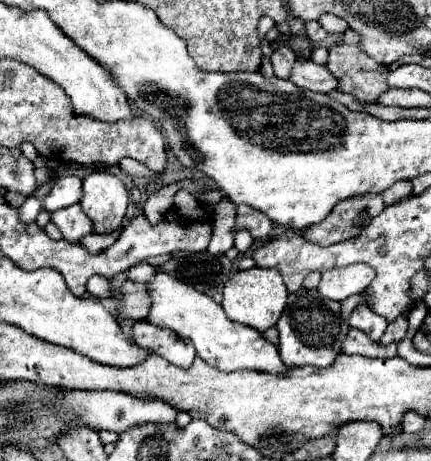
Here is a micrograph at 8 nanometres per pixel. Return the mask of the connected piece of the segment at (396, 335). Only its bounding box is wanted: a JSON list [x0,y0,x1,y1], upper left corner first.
[381,313,409,345]

